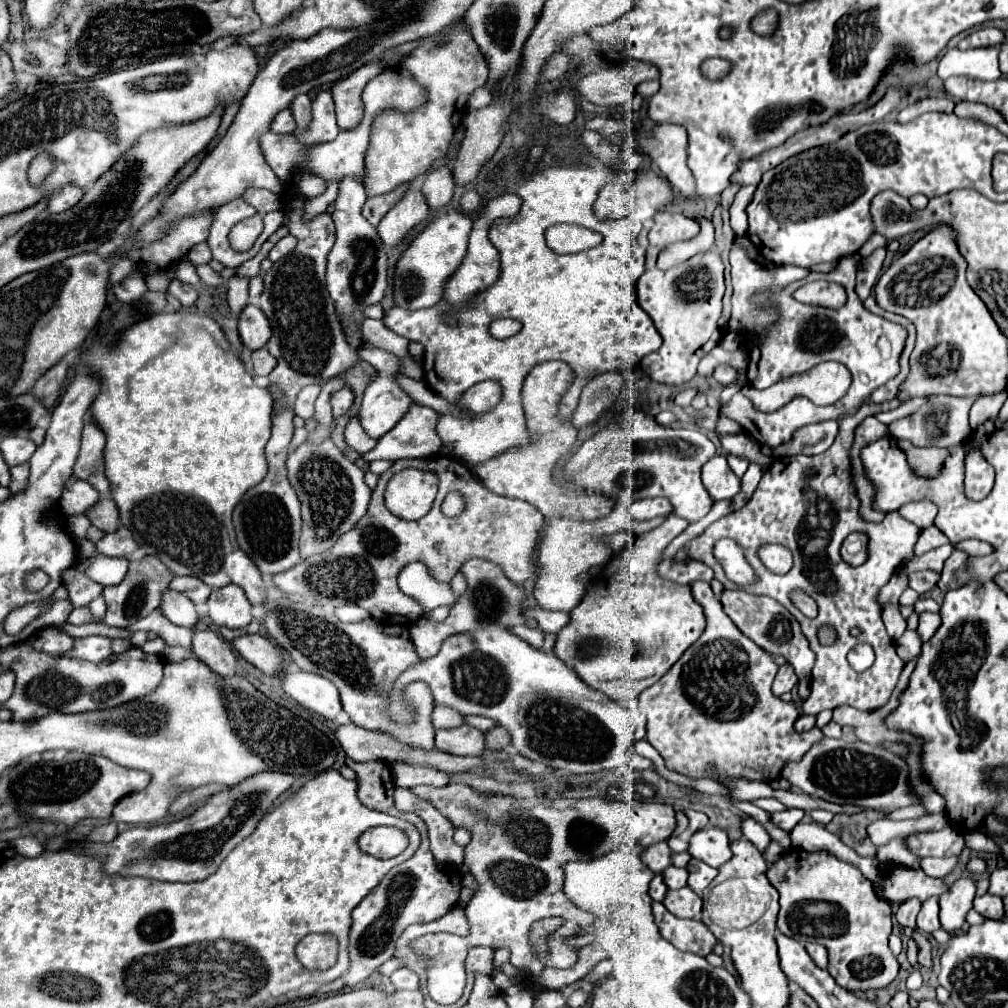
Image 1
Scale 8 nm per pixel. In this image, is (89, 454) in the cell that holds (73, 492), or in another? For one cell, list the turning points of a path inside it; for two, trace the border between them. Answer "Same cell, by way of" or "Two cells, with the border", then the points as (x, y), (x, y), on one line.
Two cells, with the border (73, 476), (87, 481), (92, 487), (95, 487), (103, 494)

